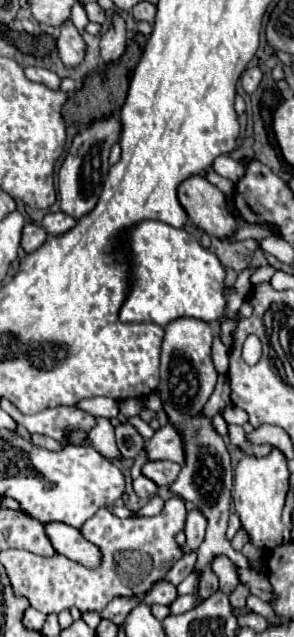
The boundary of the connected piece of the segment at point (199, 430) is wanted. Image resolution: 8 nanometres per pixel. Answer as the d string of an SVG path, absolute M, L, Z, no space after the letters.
M176 318L168 324L164 342L162 342L162 366L160 366L160 398L164 404L164 412L168 420L180 430L186 442L186 464L172 484L172 492L182 496L184 500L194 502L204 516L208 518L208 530L206 538L198 548L198 562L194 572L198 574L198 584L194 596L202 602L212 592L218 590L218 576L212 570L212 562L218 556L228 556L232 562L242 562L244 568L254 568L258 572L266 570L264 560L258 560L250 564L242 552L236 552L230 546L230 540L226 540L226 526L228 526L228 514L230 514L230 490L232 490L232 466L230 466L230 454L224 446L224 440L216 434L208 418L198 416L198 410L208 402L210 394L216 388L216 370L210 358L210 346L212 346L212 332L210 324L198 318Z

